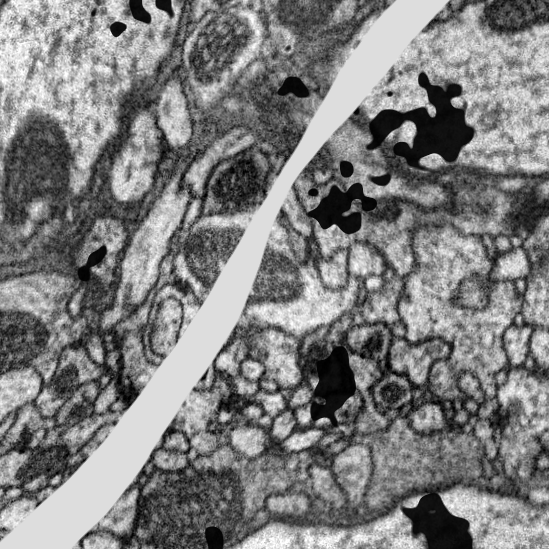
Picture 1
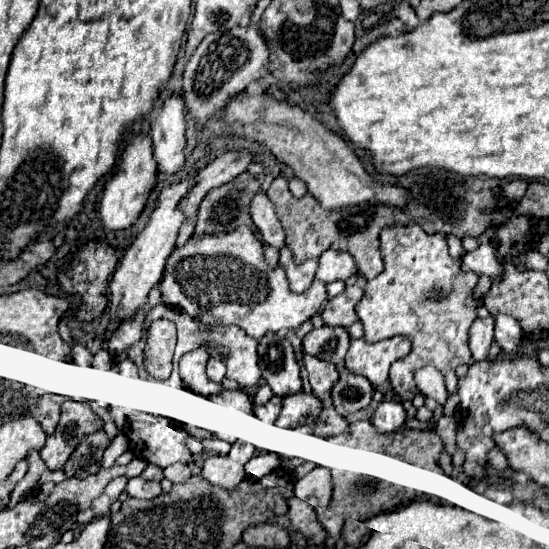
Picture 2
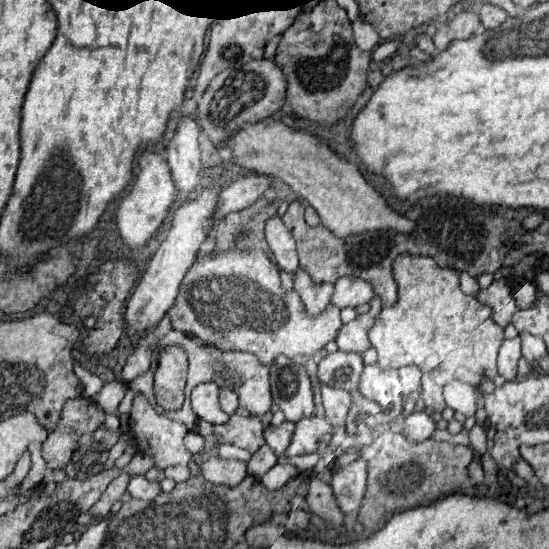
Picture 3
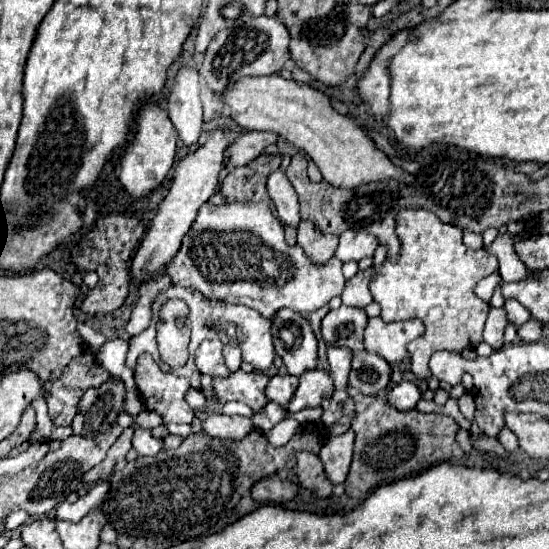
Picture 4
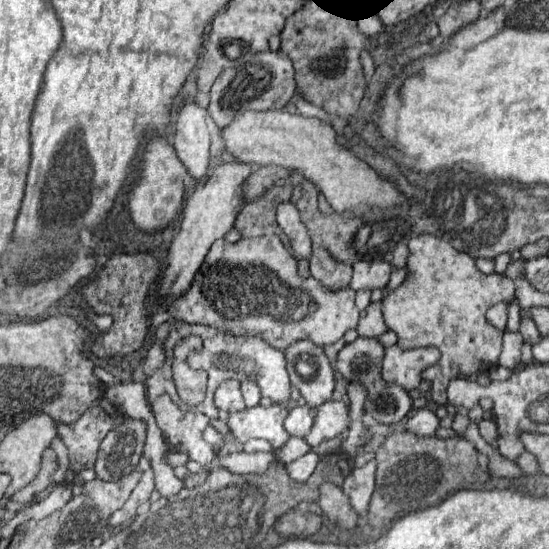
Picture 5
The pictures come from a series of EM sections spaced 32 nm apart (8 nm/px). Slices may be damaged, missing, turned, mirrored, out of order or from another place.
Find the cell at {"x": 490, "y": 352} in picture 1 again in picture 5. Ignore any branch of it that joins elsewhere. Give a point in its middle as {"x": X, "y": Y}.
{"x": 444, "y": 304}

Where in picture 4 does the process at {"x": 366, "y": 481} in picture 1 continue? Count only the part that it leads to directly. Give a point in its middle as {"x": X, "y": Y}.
{"x": 337, "y": 454}

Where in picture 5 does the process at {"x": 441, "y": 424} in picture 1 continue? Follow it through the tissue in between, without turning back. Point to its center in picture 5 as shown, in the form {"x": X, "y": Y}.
{"x": 424, "y": 422}

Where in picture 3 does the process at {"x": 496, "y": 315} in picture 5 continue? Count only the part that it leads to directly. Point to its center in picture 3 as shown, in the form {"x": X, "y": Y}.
{"x": 504, "y": 315}

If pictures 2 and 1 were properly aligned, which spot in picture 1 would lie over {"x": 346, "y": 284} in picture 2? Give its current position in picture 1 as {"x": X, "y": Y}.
{"x": 380, "y": 279}

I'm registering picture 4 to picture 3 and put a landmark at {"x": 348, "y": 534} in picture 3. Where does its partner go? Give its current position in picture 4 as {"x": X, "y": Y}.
{"x": 337, "y": 506}

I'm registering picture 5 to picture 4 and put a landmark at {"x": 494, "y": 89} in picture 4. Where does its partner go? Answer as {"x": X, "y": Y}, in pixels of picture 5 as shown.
{"x": 500, "y": 114}

